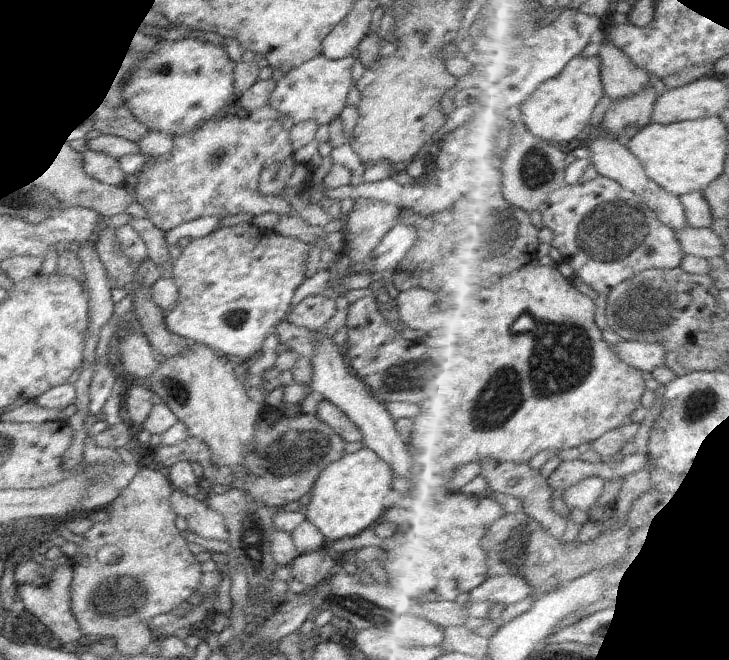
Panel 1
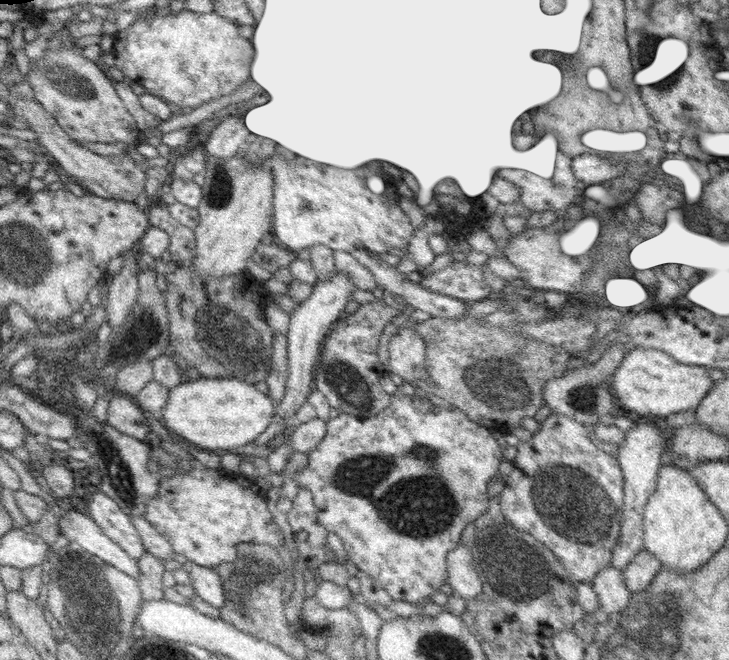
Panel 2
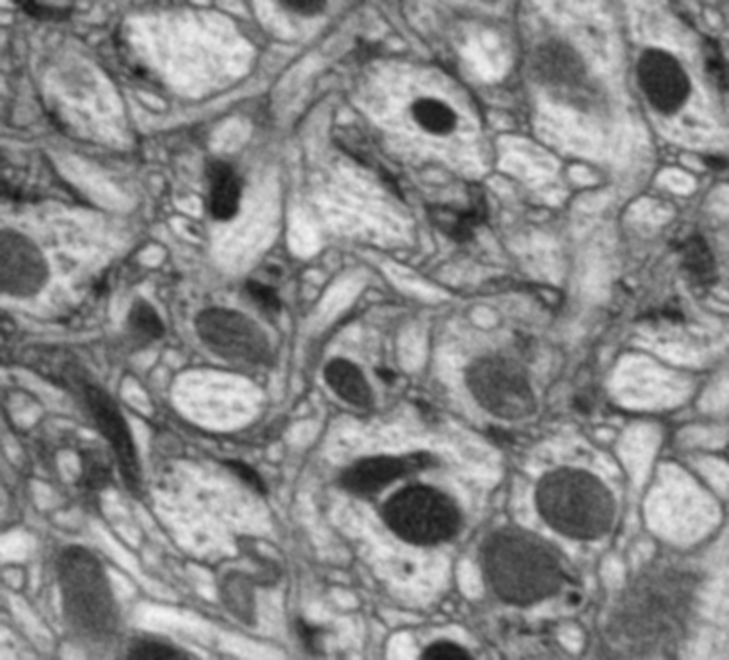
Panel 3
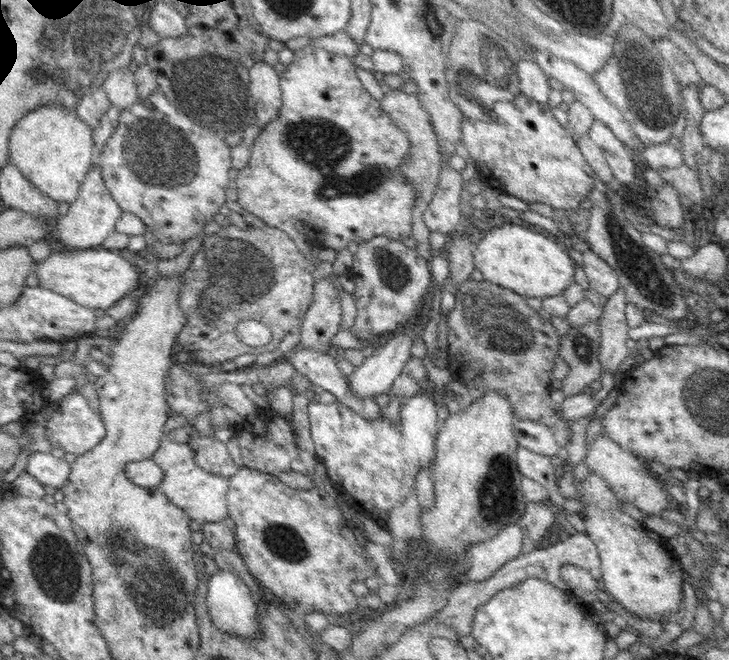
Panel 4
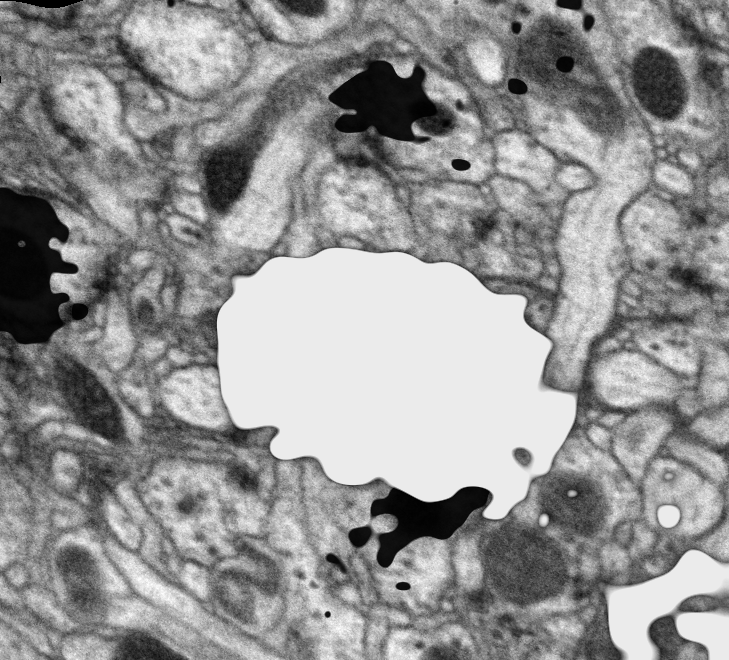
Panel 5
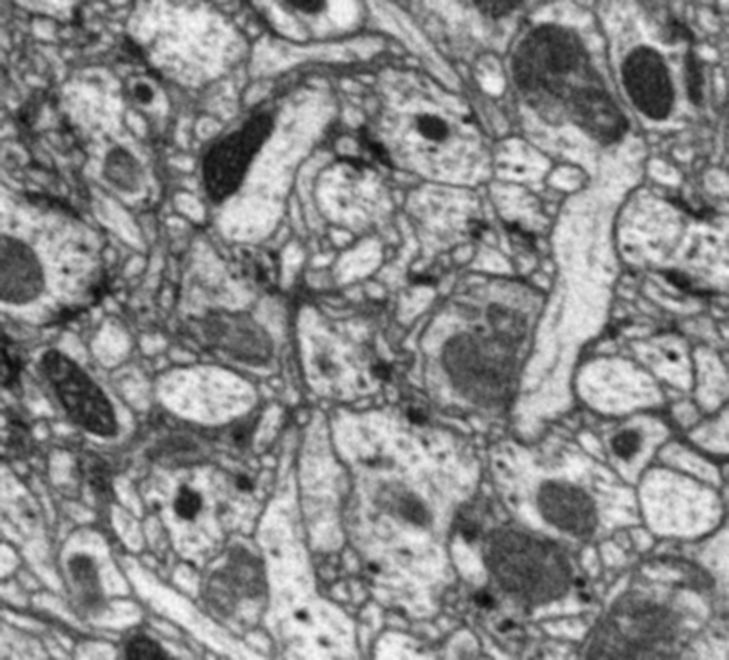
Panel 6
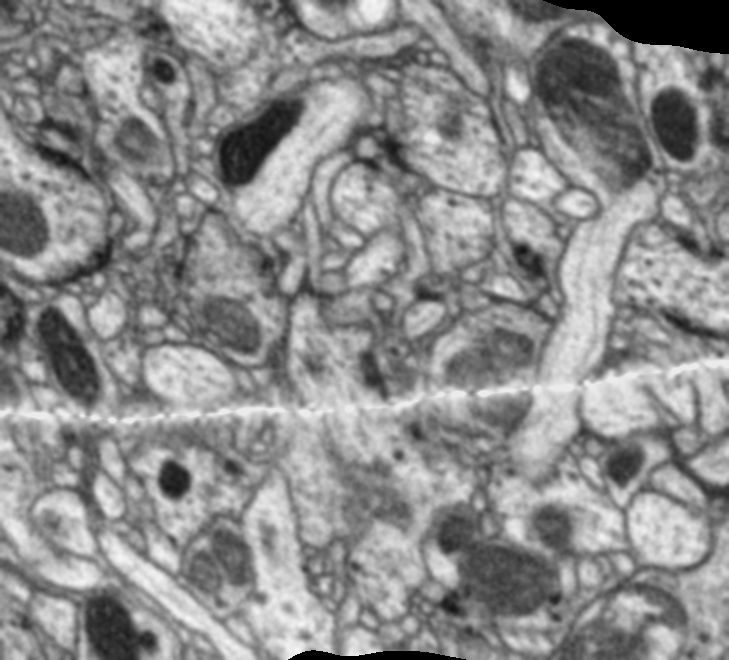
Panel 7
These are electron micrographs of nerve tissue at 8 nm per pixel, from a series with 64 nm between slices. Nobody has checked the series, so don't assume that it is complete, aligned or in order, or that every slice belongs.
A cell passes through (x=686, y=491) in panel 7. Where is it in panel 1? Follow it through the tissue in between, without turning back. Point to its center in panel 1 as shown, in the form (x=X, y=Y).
(x=708, y=97)

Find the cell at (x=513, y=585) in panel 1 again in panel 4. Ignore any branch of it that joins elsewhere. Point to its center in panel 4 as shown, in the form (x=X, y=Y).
(x=534, y=84)

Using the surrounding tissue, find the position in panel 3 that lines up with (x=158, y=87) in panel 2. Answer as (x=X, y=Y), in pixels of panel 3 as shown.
(x=158, y=82)

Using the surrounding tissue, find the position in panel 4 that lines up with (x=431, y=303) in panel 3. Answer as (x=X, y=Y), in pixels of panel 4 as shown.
(x=302, y=347)

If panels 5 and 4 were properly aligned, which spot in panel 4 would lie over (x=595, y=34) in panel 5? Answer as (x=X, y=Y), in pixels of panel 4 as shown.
(x=120, y=619)

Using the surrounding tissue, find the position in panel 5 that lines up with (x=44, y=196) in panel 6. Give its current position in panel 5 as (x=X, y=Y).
(x=42, y=191)

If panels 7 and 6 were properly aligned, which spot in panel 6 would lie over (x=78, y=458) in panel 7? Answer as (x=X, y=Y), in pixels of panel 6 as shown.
(x=92, y=494)

